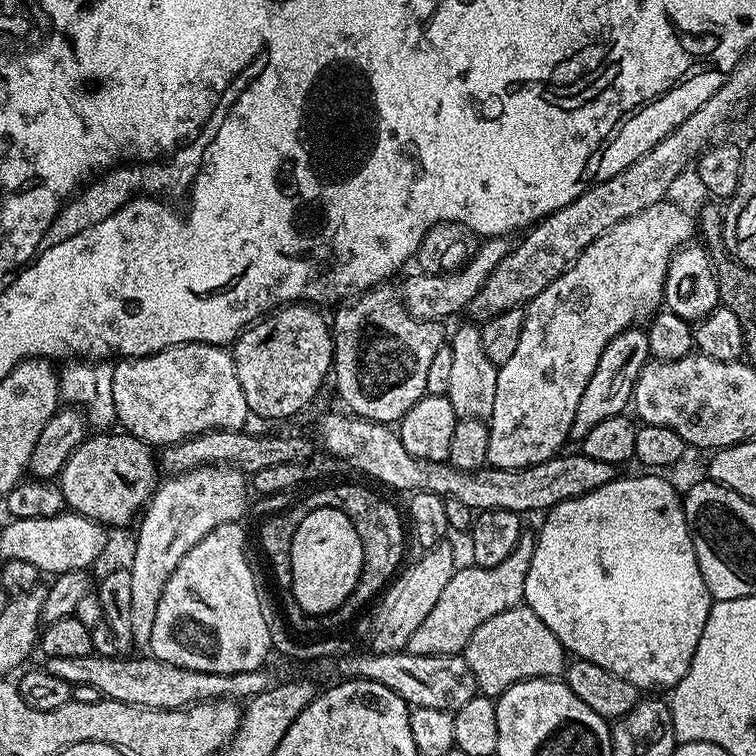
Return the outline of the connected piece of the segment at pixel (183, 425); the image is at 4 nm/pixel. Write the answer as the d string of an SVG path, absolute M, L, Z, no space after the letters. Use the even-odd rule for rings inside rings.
M176 344L172 348L163 348L149 356L138 356L135 358L124 358L114 367L114 406L116 407L116 419L119 427L130 436L137 436L149 446L167 446L177 444L179 440L188 440L203 432L234 432L245 427L244 424L250 420L246 394L242 394L242 382L238 382L238 370L236 363L232 360L232 353L227 347L219 344Z

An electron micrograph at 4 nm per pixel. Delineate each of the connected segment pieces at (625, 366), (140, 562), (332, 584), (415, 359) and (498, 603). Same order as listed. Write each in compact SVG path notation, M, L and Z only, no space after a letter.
M643 327L627 328L608 343L606 350L602 350L602 358L598 358L598 366L594 366L594 374L590 374L590 382L586 382L586 390L582 390L582 402L578 402L578 410L572 423L573 441L583 441L584 436L590 434L594 426L598 426L598 422L606 422L606 418L621 415L631 405L638 374L642 374L649 359L648 334Z
M204 464L201 468L195 468L189 472L169 475L167 479L165 484L163 481L153 492L151 500L148 501L139 517L140 529L135 529L134 532L136 540L134 560L128 568L130 574L130 634L133 645L140 650L147 649L152 643L158 602L162 602L162 590L170 574L178 570L178 562L182 562L182 558L186 558L188 551L198 542L202 542L202 538L206 538L210 530L223 524L243 521L244 511L248 508L248 496L250 497L250 488L246 483L245 473L227 464Z
M315 508L308 512L298 530L292 535L290 546L292 563L291 599L302 606L304 612L321 616L333 612L354 590L360 581L360 571L364 565L362 542L354 522L342 510L337 508Z
M374 287L341 303L336 317L331 317L330 327L334 333L334 380L336 376L336 388L344 399L343 407L363 420L377 420L380 424L392 426L403 418L410 406L414 406L414 402L426 395L430 361L446 342L446 332L444 336L445 325L439 320L419 320L411 316L404 305L403 295L388 287Z
M521 535L518 546L498 566L478 568L475 566L457 567L450 582L442 589L434 610L430 610L422 626L414 630L410 637L407 651L410 653L455 652L463 653L464 647L470 642L474 630L482 626L494 614L502 614L502 610L517 607L524 599L526 590L526 574L530 574L530 558L534 558L536 536Z

